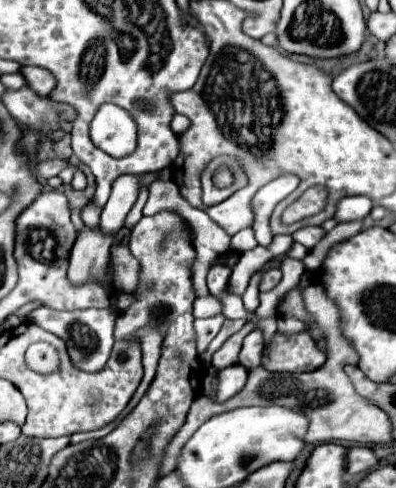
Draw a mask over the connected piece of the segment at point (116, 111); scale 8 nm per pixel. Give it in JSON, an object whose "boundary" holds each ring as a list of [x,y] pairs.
{"boundary":[[[105,103],[91,121],[91,141],[111,157],[125,157],[135,149],[135,125],[123,109]]]}

